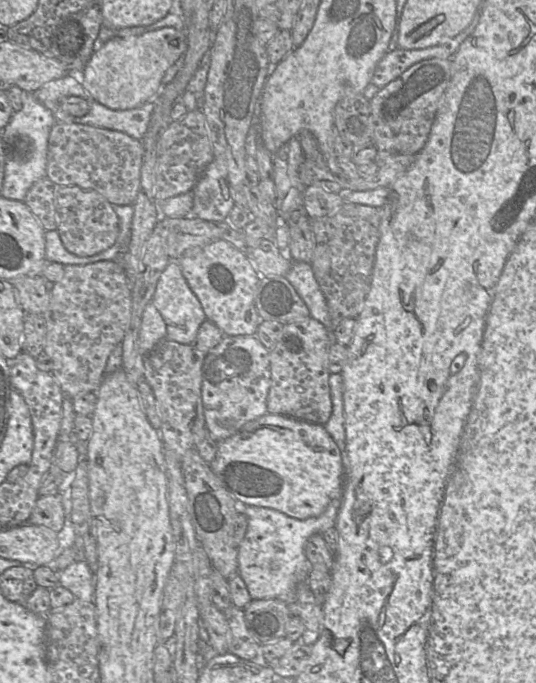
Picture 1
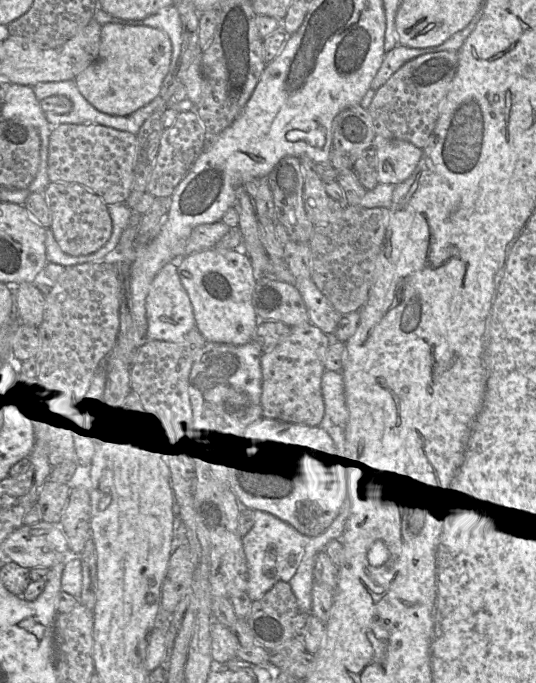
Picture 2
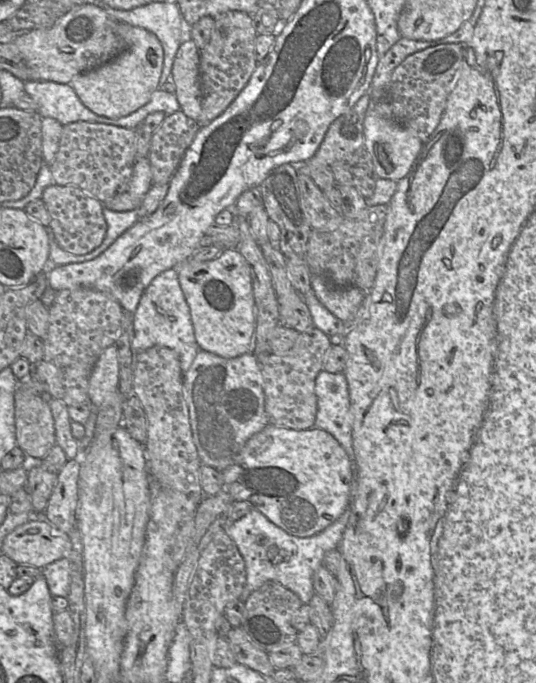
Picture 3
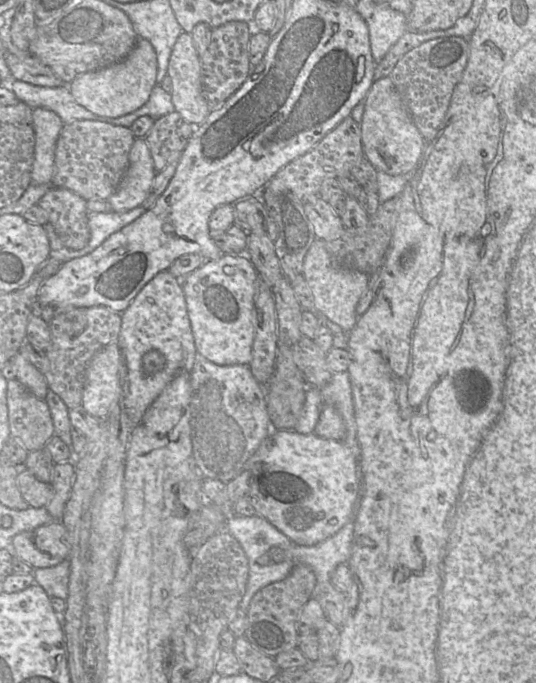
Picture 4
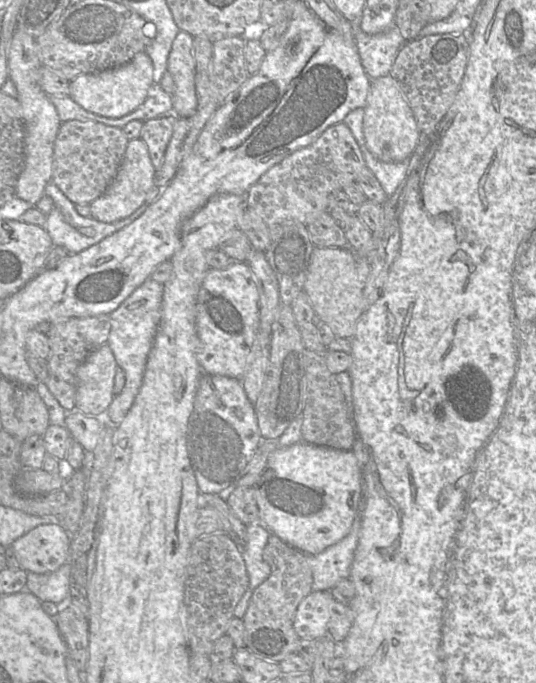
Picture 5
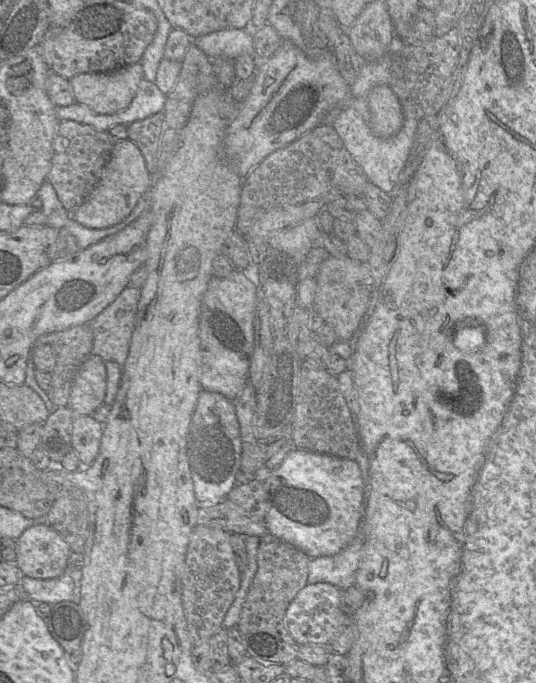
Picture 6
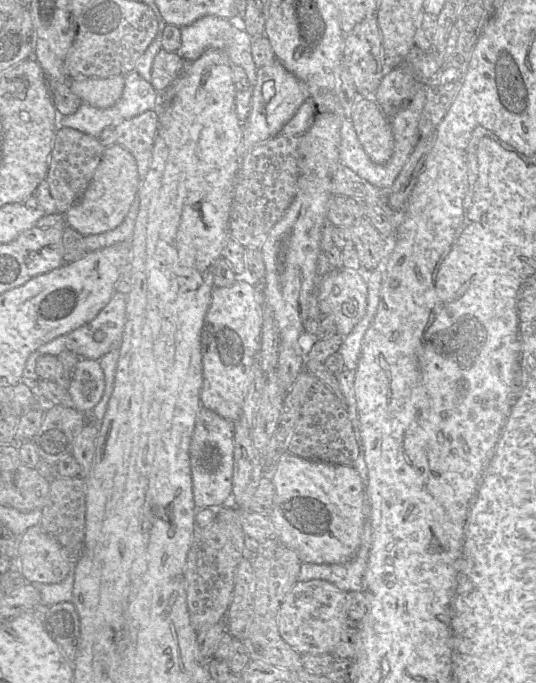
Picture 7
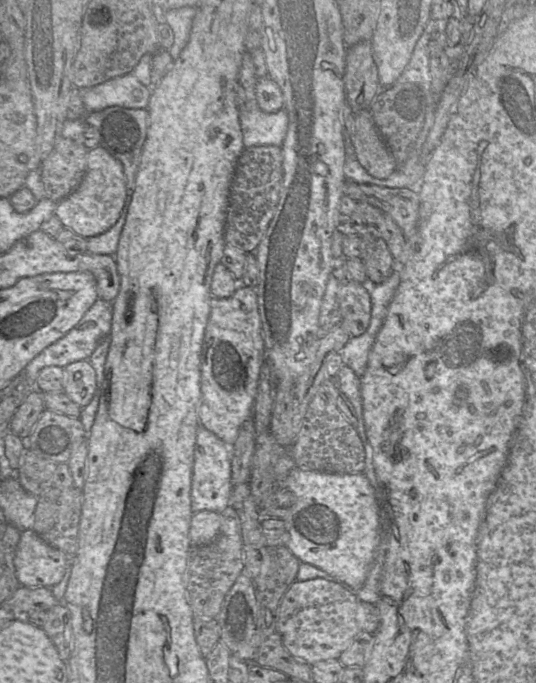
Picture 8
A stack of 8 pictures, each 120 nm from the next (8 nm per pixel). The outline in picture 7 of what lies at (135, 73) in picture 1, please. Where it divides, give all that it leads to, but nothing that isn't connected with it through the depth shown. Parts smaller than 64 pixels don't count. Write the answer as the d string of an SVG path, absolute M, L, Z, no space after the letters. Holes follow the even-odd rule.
M125 75L109 78L68 79L71 91L96 108L112 107L122 96Z

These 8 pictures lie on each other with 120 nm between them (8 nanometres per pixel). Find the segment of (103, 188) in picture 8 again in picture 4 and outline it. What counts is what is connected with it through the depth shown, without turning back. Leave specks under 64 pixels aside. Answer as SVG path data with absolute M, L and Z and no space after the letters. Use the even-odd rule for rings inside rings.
M136 138L129 154L128 168L116 191L108 198L114 212L126 212L142 205L156 176L145 138Z

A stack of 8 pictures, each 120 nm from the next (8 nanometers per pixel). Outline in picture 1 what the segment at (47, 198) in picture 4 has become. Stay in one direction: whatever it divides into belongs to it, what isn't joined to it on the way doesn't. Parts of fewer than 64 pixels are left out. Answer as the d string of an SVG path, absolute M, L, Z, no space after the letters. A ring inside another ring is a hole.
M54 186L57 231L66 250L76 256L88 257L110 248L119 234L119 220L110 204L94 190L79 186Z

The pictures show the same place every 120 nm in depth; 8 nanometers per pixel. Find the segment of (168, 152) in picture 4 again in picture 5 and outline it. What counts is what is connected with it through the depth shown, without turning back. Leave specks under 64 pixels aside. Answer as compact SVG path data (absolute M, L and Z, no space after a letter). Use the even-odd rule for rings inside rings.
M173 113L143 122L139 138L146 143L151 162L156 170L163 164L165 151L177 119L178 116Z

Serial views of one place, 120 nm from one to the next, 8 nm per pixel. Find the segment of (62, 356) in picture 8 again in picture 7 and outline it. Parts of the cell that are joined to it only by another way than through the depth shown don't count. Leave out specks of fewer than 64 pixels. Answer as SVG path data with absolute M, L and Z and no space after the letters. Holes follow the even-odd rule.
M115 291L110 301L91 321L67 334L60 335L41 345L28 357L22 375L22 383L30 388L44 411L51 409L55 405L43 396L40 389L41 379L36 371L38 358L45 354L57 356L64 350L70 350L80 358L99 360L106 353L120 349L126 321L126 303L127 294Z

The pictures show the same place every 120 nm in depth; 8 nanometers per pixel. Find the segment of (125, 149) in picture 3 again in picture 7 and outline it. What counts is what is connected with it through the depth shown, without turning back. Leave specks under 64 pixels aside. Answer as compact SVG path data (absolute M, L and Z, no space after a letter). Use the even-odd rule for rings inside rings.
M58 127L46 180L57 211L65 213L84 193L105 151L96 137L69 127Z

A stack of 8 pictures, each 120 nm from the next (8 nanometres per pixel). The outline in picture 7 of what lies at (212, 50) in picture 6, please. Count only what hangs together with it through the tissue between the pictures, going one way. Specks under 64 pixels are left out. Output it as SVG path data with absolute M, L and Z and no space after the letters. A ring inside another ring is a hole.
M213 15L201 17L193 24L180 28L181 46L176 52L184 61L194 61L209 49L222 50L227 54L233 65L243 68L251 87L255 85L257 80L257 66L252 58L252 38L245 29L237 28L228 19Z

